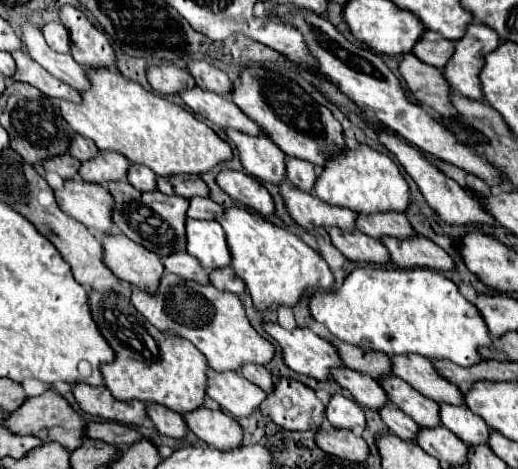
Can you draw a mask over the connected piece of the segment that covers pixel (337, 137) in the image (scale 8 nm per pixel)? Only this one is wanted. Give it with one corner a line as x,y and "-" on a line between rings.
253,64
241,70
241,84
235,86
231,100
251,118
255,120
263,132
287,154
293,158
307,160
319,168
325,166
329,158
341,154
345,146
341,124
333,118
327,106
315,102
293,78
285,76
279,70

